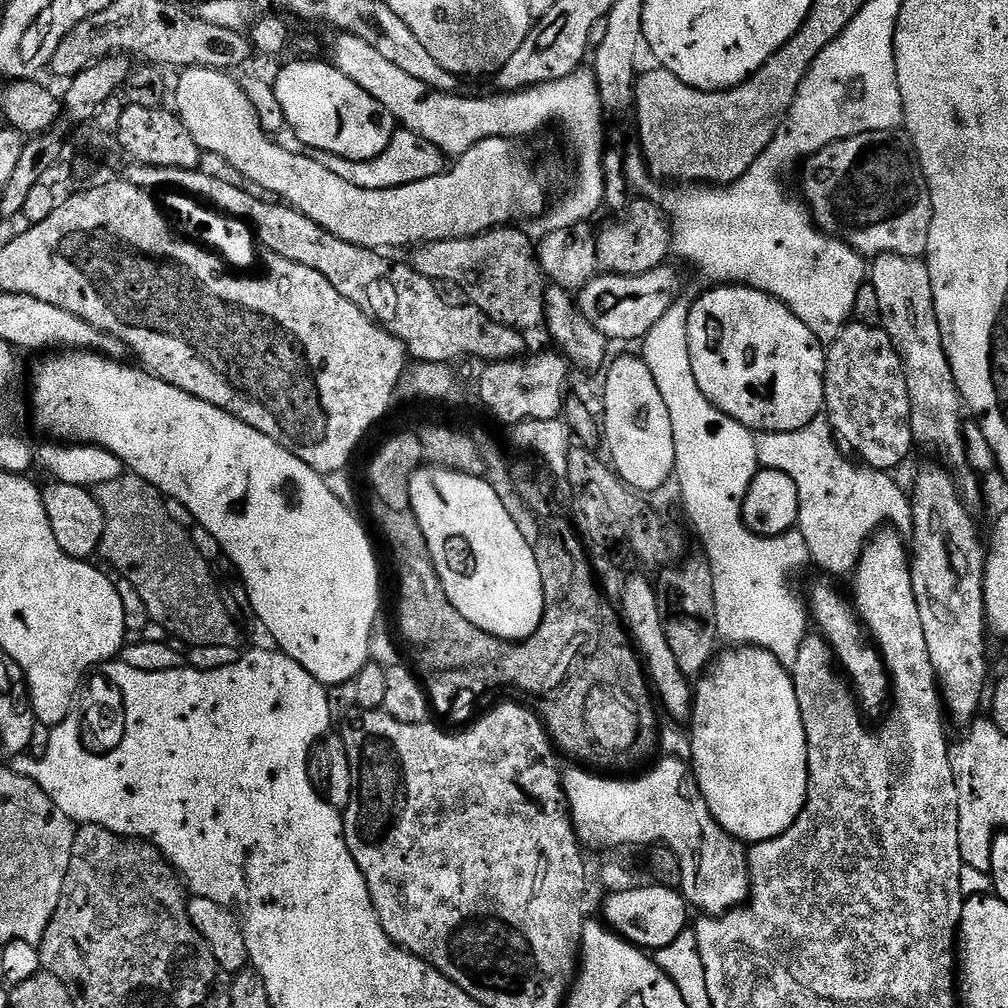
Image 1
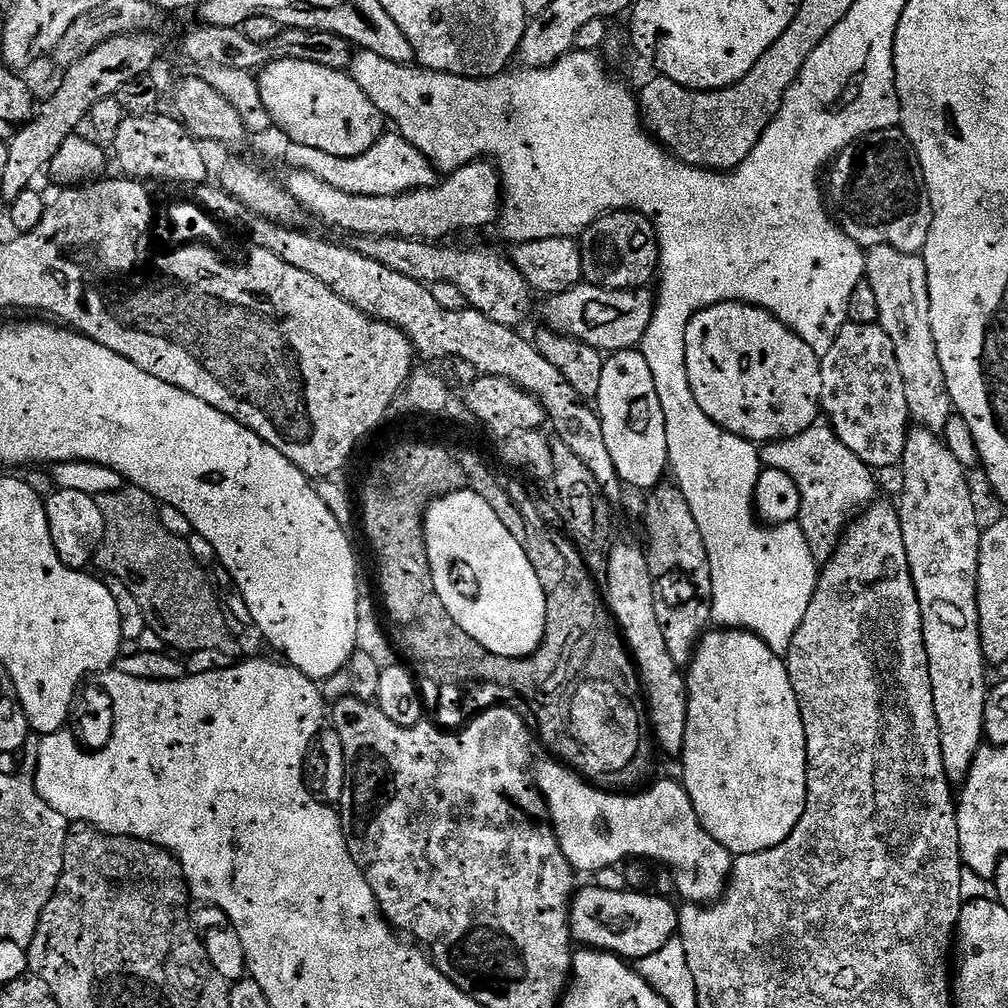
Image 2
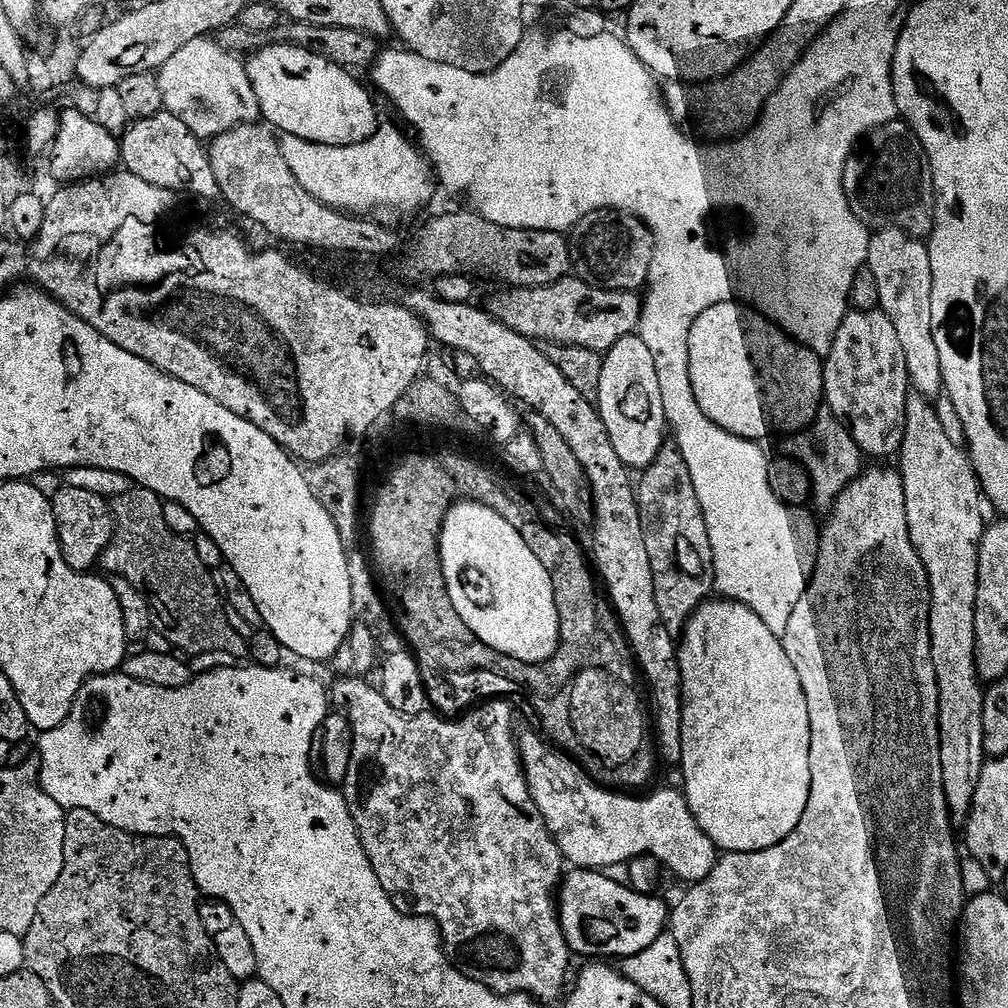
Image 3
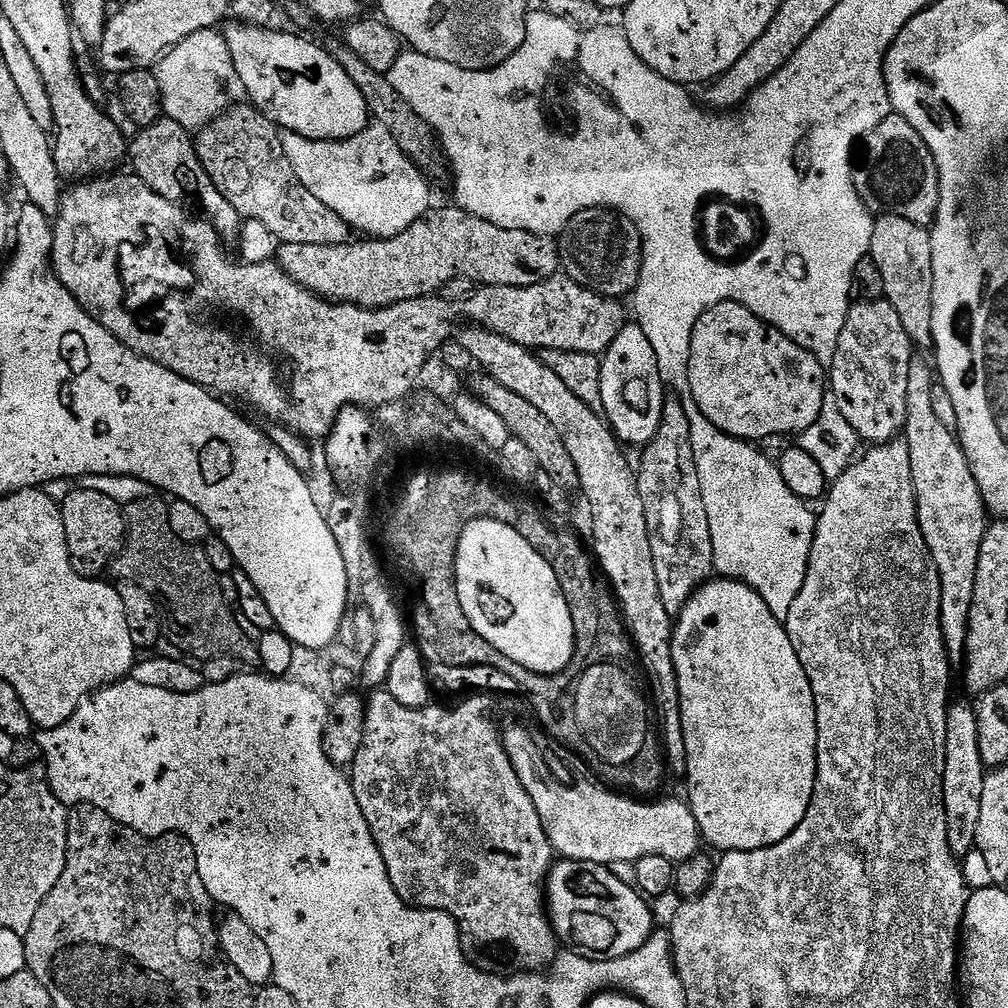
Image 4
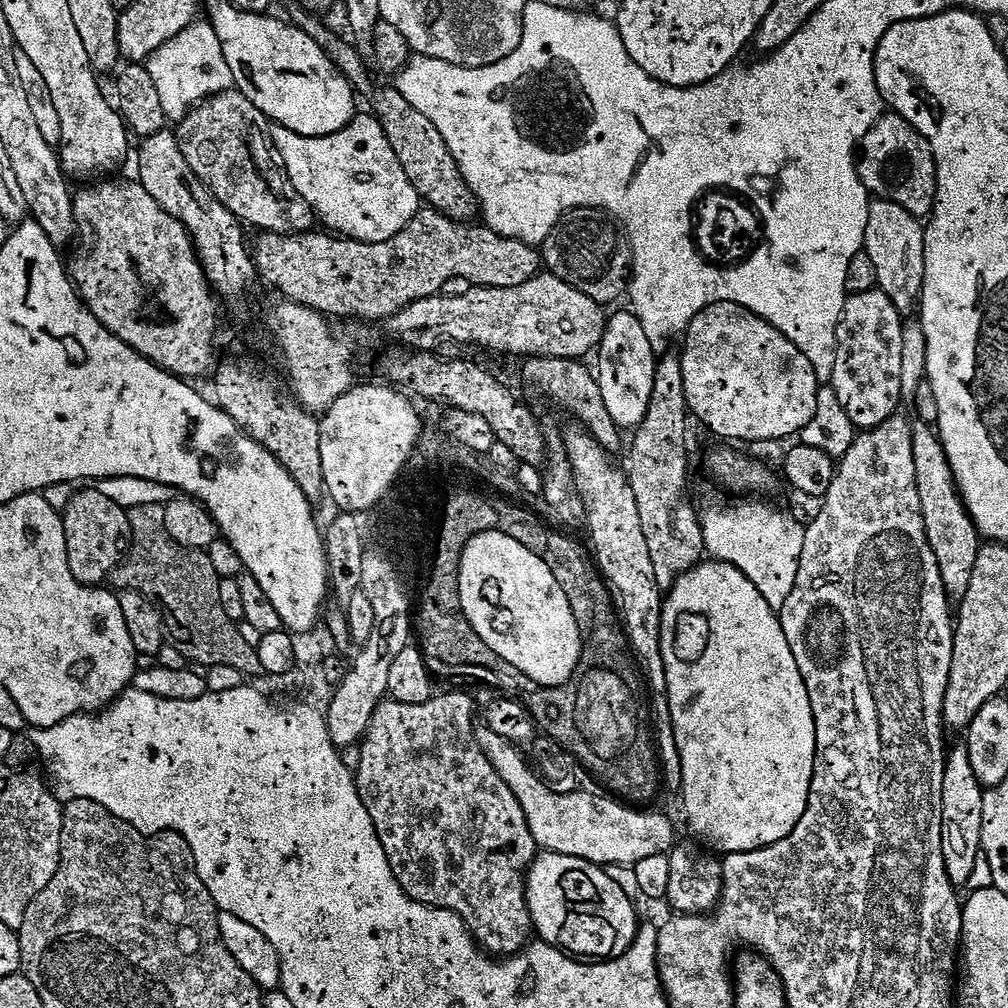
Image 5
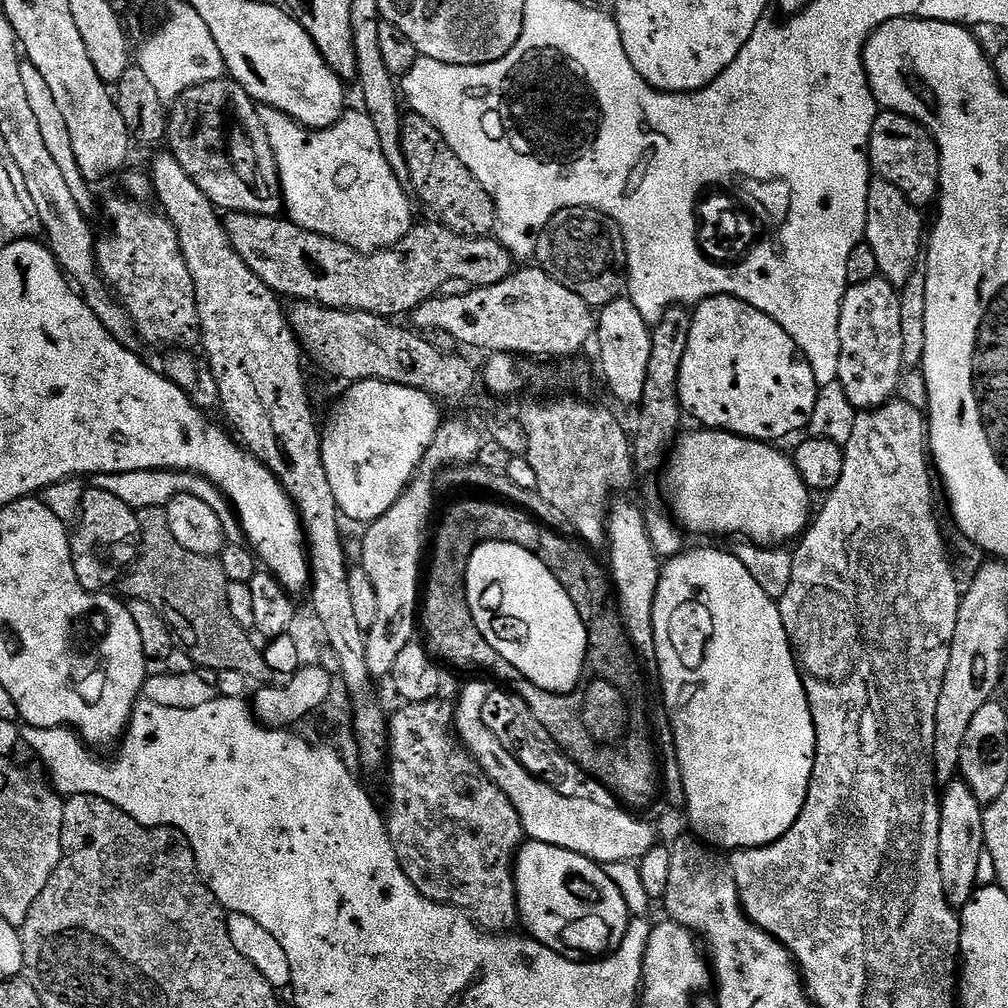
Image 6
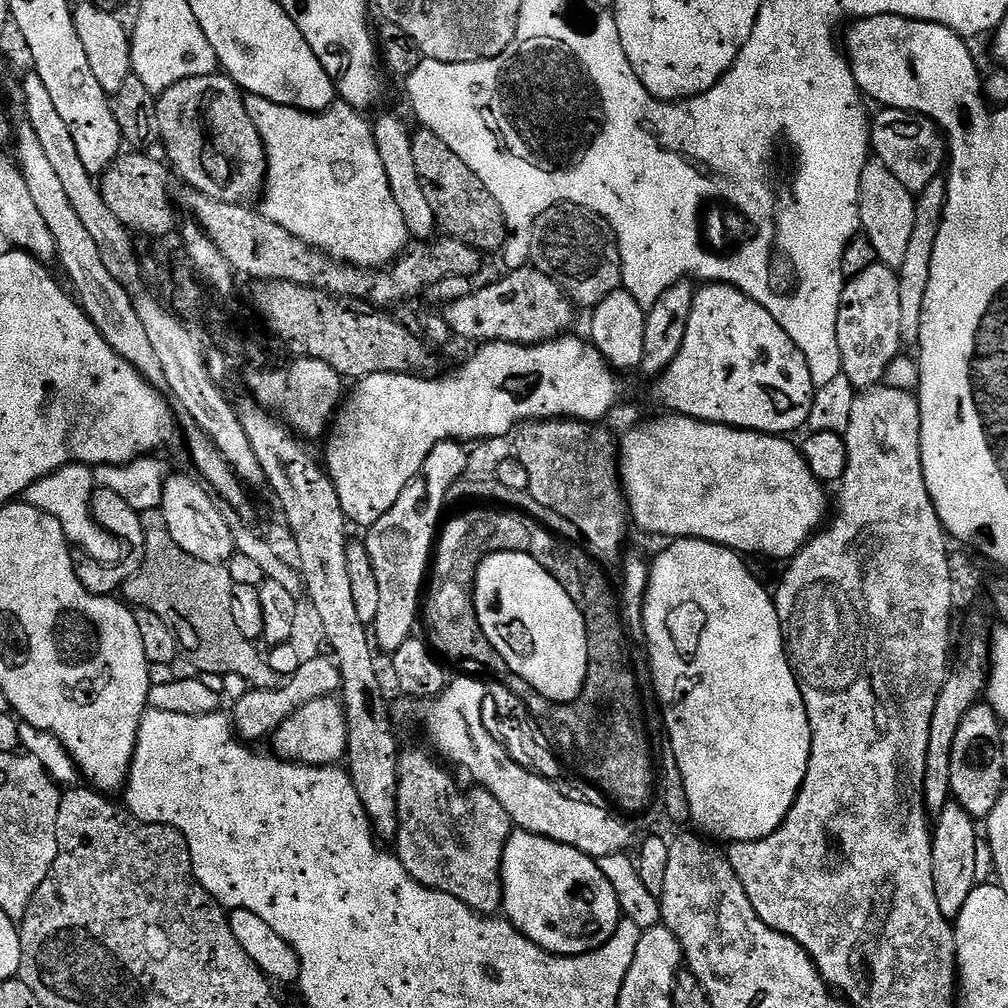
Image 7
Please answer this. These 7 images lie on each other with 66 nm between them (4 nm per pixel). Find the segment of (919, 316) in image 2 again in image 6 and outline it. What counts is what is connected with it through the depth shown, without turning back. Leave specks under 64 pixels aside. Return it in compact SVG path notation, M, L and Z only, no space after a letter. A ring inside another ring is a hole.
M876 178L868 185L868 213L866 214L866 230L864 240L874 250L874 258L878 258L878 273L888 280L897 290L917 271L916 258L922 254L922 237L926 232L926 224L920 221L921 209L912 204L890 182Z

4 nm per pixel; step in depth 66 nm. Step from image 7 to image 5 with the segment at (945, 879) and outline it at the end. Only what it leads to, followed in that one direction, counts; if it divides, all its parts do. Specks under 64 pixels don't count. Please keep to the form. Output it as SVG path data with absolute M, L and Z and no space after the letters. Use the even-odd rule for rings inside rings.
M960 742L949 750L944 760L942 778L942 858L946 874L956 889L972 880L976 863L982 860L982 802L986 789L974 778L974 766L970 766L967 743Z

